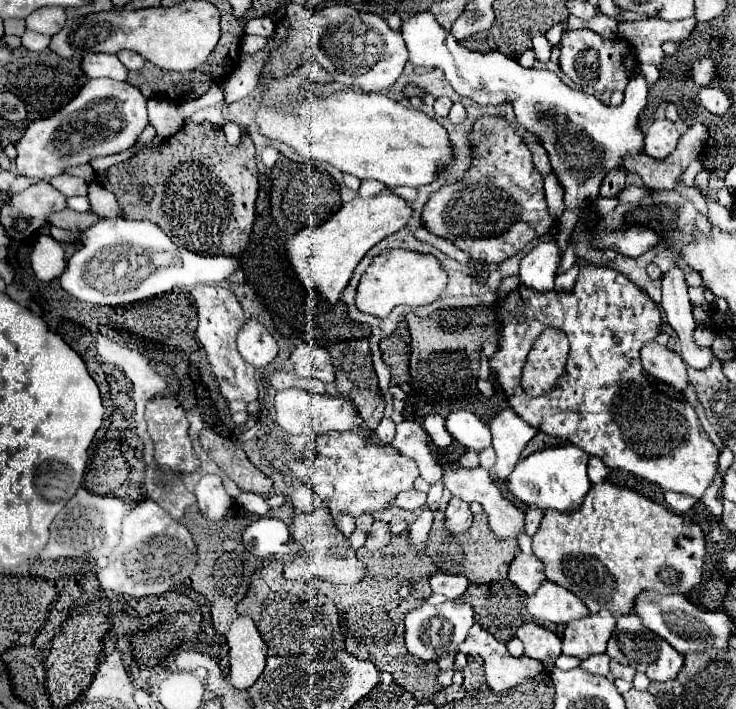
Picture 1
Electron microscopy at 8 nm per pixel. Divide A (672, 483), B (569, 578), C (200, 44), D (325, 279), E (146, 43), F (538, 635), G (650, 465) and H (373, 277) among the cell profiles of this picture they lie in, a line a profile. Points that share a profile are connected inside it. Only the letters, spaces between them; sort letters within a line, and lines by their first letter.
A G
B
C E
D
F
H

